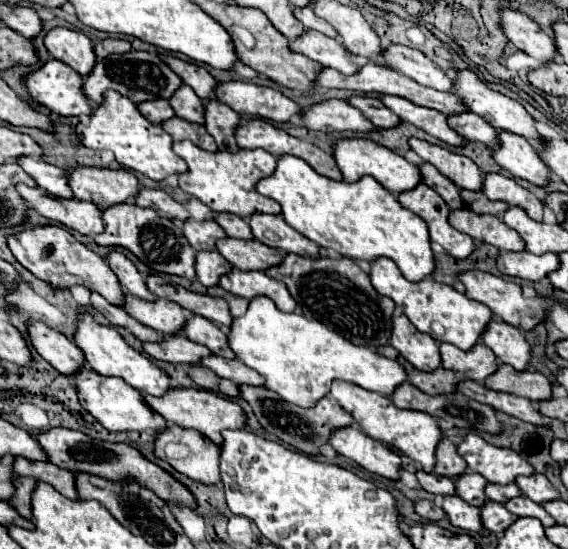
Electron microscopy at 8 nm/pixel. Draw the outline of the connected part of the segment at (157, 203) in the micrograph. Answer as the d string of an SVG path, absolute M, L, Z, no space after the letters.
M140 188L140 192L136 194L134 202L138 206L148 206L152 208L158 216L166 216L170 220L188 220L190 214L176 202L172 200L166 192L156 190L156 188Z

